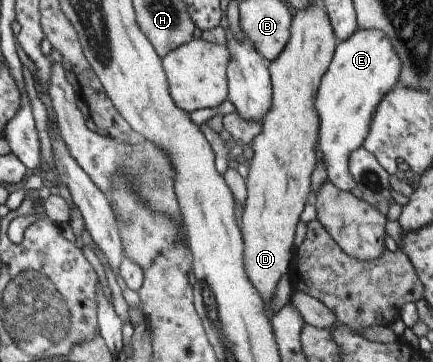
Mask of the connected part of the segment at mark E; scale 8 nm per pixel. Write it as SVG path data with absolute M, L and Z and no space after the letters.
M357 29L351 37L338 42L315 99L319 115L319 152L323 153L328 181L337 189L347 193L355 189L355 179L349 171L349 155L363 145L373 113L399 81L401 67L402 60L387 35L379 29Z

